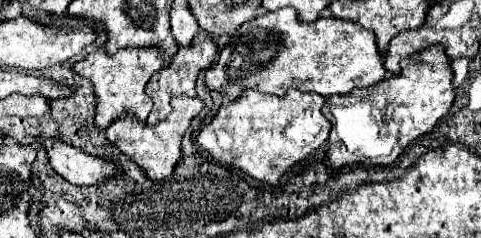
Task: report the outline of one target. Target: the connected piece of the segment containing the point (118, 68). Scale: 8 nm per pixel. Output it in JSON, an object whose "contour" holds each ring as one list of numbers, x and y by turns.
{"contour":[[100,47,100,49,88,53,82,61,74,63,72,71,78,73,80,77,88,79,94,87,94,95,96,95,94,125,102,131,116,119,122,119,128,115,134,115,140,123,144,123,152,109,152,101,144,93,144,87,150,81,150,77,156,71,160,71,168,61,170,61,170,57,162,59,160,49,128,49,128,51,118,51,116,55,108,57,104,47]]}

